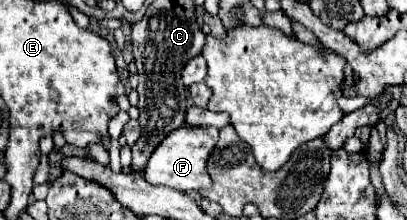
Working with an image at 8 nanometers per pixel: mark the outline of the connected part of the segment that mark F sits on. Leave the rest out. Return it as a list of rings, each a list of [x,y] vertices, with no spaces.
[[[183,126],[171,132],[151,154],[147,166],[143,168],[143,178],[149,184],[169,186],[179,192],[197,192],[203,188],[211,188],[211,178],[207,174],[207,158],[217,144],[219,130],[217,128],[191,128]]]

